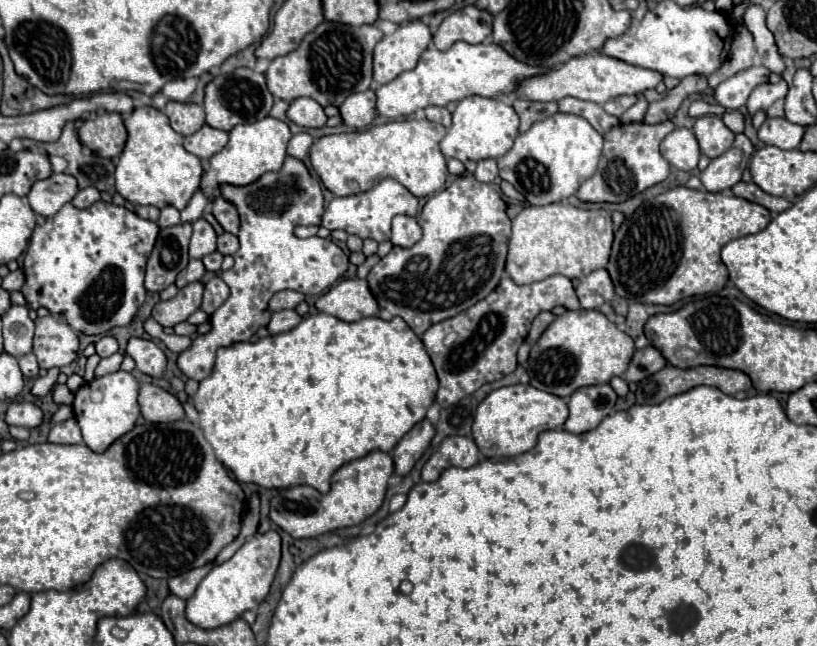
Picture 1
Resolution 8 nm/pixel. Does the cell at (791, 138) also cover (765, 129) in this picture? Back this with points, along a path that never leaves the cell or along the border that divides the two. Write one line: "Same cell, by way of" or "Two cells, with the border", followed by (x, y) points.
Same cell, by way of (790, 135), (768, 138)

